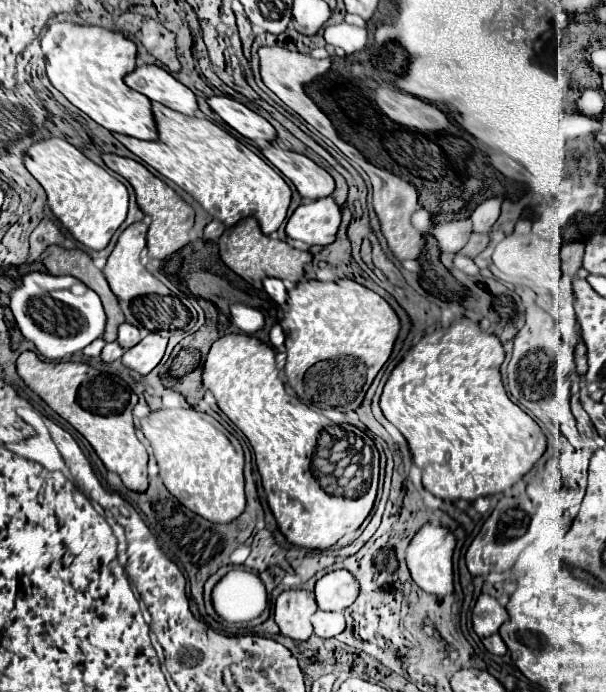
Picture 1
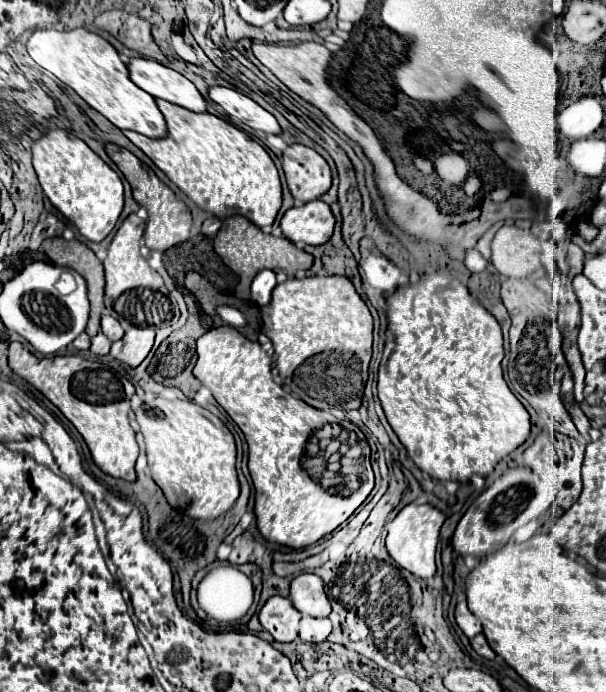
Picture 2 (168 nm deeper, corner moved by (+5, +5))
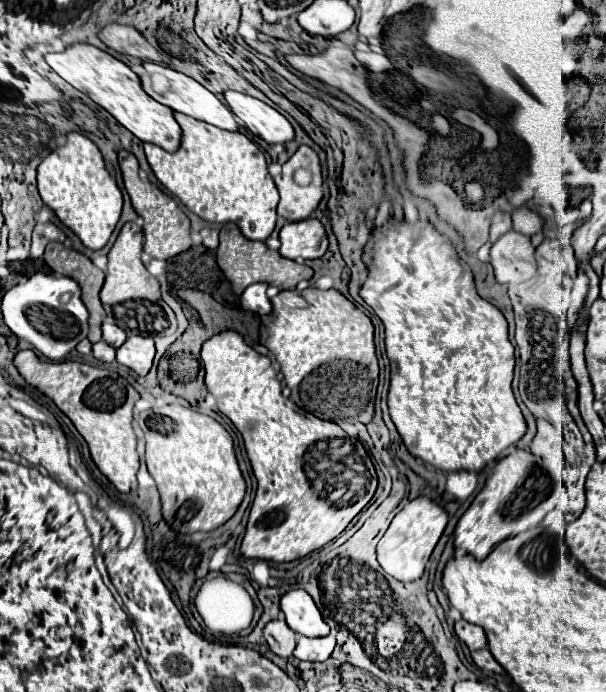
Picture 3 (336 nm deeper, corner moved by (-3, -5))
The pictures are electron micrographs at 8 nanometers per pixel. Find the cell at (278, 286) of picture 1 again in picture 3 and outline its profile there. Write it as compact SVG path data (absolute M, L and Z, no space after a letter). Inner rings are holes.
M253 283L245 289L241 295L241 305L247 311L253 311L257 315L269 315L271 313L271 301L267 297L267 283Z

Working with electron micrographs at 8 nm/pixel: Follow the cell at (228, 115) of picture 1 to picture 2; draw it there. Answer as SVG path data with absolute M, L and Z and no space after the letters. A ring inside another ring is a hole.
M211 87L209 97L217 105L221 105L223 111L231 119L241 121L251 129L257 129L257 131L263 131L263 133L273 133L273 135L281 133L277 119L269 111L265 111L259 103L255 103L253 99L249 99L243 93L229 89L229 87Z

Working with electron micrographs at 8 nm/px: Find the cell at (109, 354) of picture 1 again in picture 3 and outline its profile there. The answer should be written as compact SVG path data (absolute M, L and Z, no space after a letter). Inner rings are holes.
M105 341L93 345L93 357L101 363L115 363L115 349L111 349Z

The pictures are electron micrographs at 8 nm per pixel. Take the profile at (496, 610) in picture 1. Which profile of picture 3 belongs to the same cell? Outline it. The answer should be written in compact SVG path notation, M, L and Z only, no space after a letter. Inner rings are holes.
M459 619L459 621L455 621L455 633L469 647L469 651L477 651L477 649L487 647L487 635L485 635L483 627L479 627L479 625Z

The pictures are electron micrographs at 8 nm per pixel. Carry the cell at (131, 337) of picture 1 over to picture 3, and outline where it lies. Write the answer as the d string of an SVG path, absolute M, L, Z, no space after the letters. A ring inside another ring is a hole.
M103 323L103 341L107 345L111 345L113 349L119 349L125 343L125 339L127 339L127 335L121 327L117 327L113 323Z

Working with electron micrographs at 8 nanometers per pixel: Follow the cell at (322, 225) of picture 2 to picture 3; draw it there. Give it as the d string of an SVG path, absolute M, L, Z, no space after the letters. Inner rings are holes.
M315 217L305 221L289 221L279 233L281 249L279 253L293 261L309 261L319 259L329 249L329 239L323 223Z

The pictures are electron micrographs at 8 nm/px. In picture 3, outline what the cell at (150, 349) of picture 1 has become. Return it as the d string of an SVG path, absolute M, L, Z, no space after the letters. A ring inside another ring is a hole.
M133 335L117 349L117 363L133 369L137 375L147 375L155 357L155 341L149 335Z

